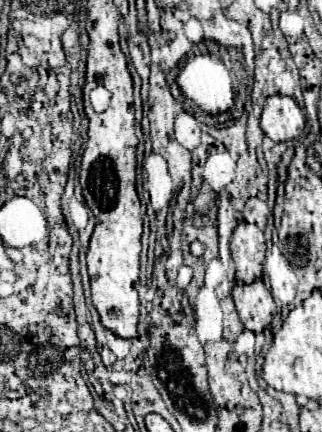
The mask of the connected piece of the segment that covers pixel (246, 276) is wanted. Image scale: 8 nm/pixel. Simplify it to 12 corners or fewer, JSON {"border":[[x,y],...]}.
{"border":[[240,222],[230,240],[236,278],[262,276],[264,232]]}

